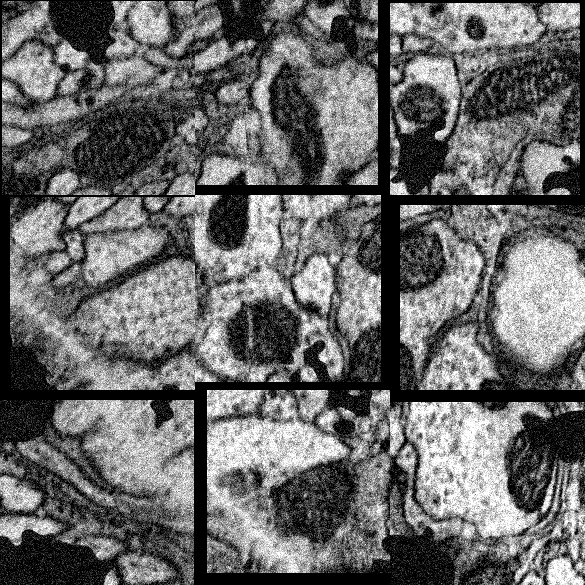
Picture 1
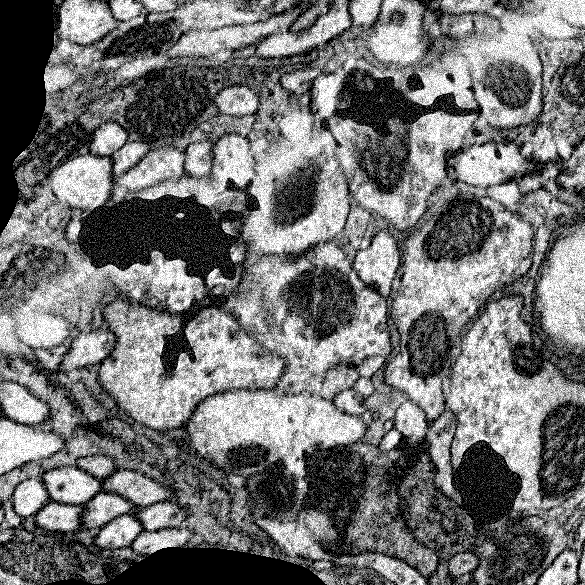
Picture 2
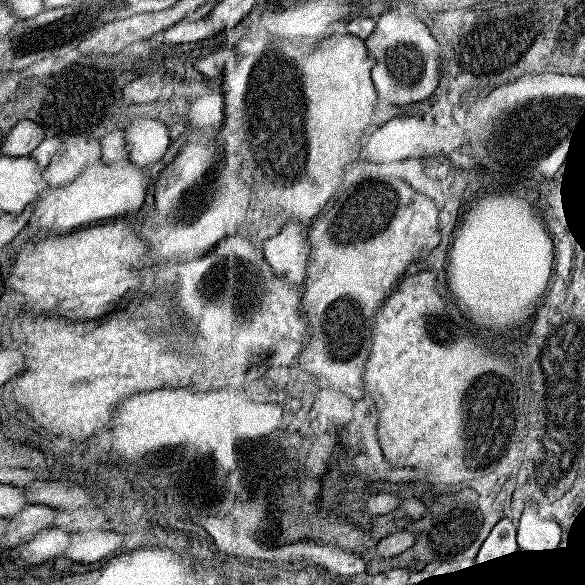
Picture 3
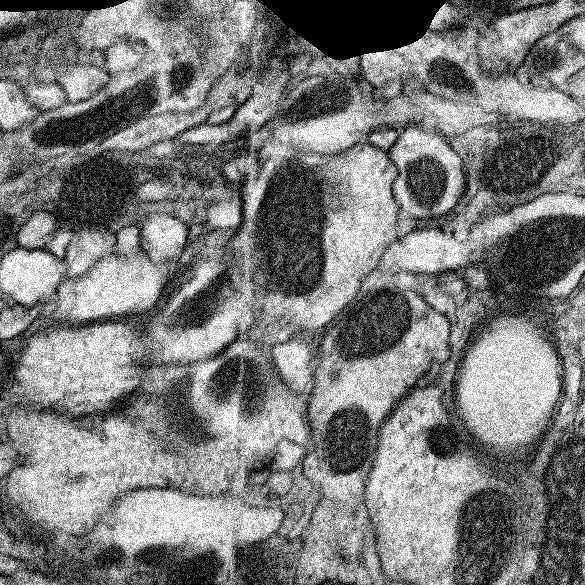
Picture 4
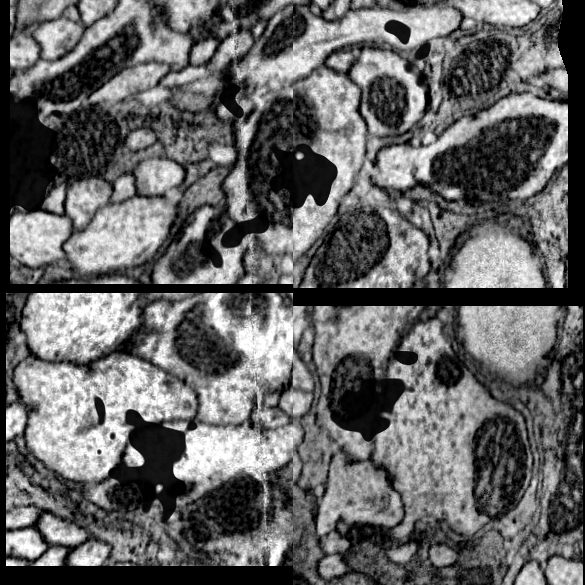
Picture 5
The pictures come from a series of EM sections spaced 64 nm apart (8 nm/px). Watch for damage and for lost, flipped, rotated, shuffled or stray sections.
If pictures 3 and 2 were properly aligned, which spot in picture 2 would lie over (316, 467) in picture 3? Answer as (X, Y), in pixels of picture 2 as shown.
(384, 481)

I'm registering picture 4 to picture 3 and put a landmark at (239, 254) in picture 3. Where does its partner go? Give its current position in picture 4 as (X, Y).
(250, 358)

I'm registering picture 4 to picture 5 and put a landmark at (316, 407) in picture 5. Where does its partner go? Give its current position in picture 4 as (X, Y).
(304, 460)

